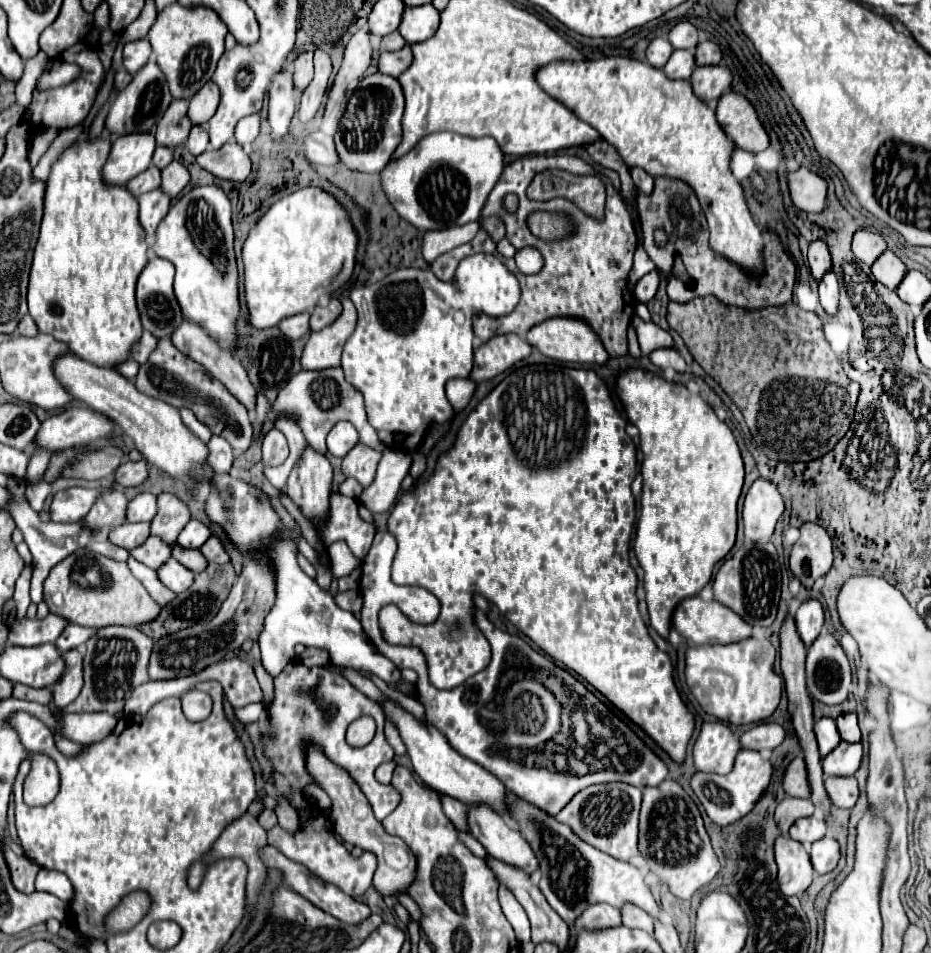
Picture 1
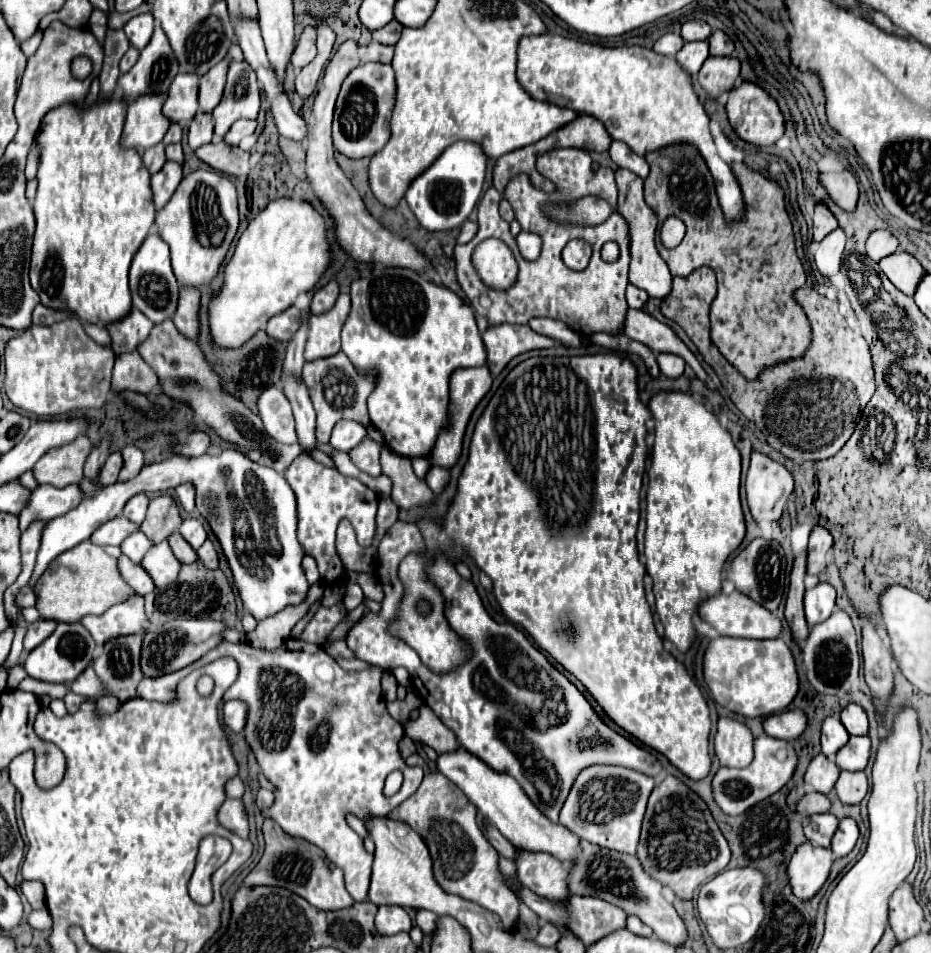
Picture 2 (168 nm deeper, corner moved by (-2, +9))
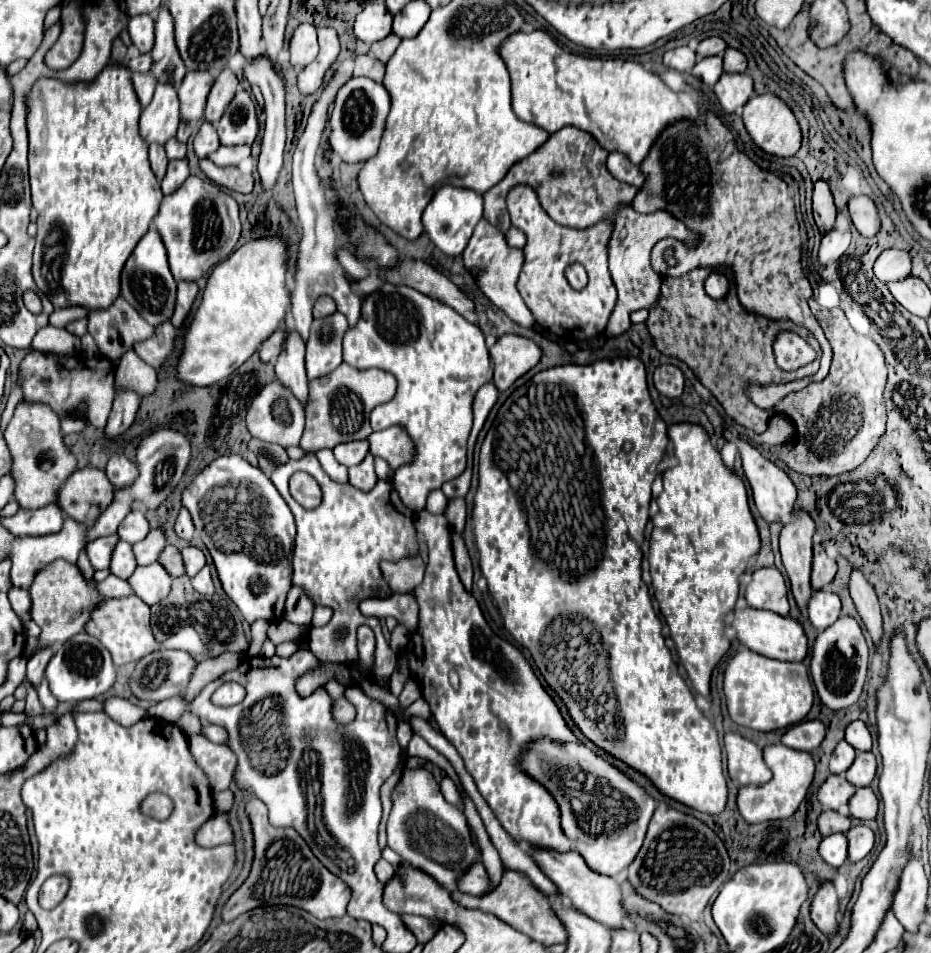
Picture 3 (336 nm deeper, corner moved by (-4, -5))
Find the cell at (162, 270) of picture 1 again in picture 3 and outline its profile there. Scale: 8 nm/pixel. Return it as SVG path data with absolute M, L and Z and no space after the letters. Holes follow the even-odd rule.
M150 228L146 236L138 242L134 248L130 260L126 262L122 270L122 298L152 326L158 326L174 314L174 296L176 296L176 280L172 278L172 272L168 268L166 248L156 232L156 228Z

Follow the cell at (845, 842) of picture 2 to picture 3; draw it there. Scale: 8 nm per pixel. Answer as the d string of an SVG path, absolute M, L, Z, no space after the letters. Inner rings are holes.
M852 826L846 832L848 838L848 860L858 862L862 860L874 846L874 834L868 826Z

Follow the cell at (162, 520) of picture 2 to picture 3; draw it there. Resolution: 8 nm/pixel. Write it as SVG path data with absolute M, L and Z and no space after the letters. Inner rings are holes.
M154 528L148 532L148 536L134 544L134 554L136 554L136 560L140 566L146 566L146 564L152 564L158 560L162 548L168 544L166 540L166 534L162 528Z

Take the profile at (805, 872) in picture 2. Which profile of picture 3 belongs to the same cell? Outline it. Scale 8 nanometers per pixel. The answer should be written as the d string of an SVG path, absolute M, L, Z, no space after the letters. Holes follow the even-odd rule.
M820 882L810 904L810 918L824 934L832 934L838 928L836 914L838 914L836 888L832 882Z

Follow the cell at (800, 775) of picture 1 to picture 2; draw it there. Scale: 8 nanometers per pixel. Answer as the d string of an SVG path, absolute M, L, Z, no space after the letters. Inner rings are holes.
M818 754L806 770L806 776L804 776L806 790L828 794L834 788L838 776L840 776L840 768L832 764L824 754Z

